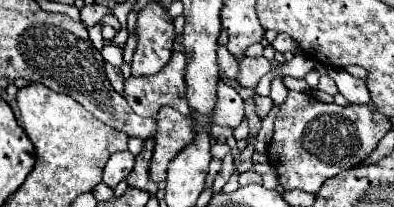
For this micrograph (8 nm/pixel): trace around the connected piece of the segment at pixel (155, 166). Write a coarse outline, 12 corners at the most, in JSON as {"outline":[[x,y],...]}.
{"outline":[[165,107],[157,139],[149,175],[167,179],[169,161],[197,135],[189,117]]}

